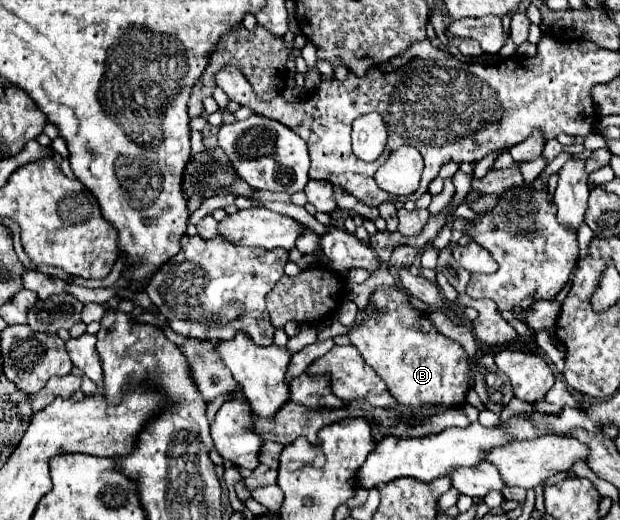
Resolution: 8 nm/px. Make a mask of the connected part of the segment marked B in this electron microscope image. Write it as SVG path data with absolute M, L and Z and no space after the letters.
M399 283L375 289L369 305L373 305L373 313L363 315L363 309L359 309L347 337L385 381L391 395L409 407L421 403L461 405L469 385L469 357L465 349L457 341L441 335L429 315L409 303L409 295Z

